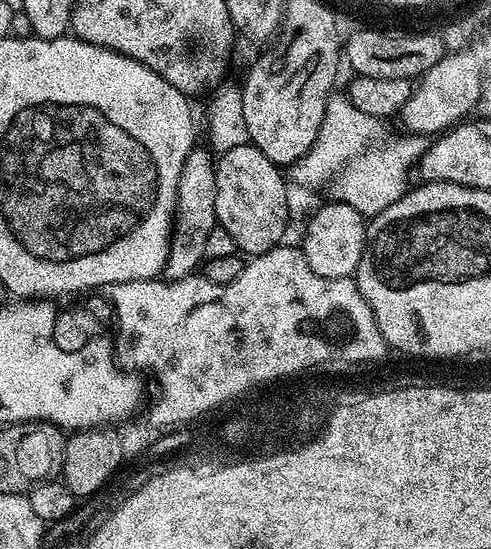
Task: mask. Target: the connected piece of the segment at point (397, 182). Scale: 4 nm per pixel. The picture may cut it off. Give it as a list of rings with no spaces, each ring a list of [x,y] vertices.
[[[346,94],[338,95],[331,95],[326,104],[316,142],[304,158],[289,165],[288,176],[302,188],[330,188],[335,201],[352,206],[364,218],[373,218],[408,191],[406,179],[426,153],[428,140],[413,134],[382,137],[387,125],[381,119],[358,110]]]

